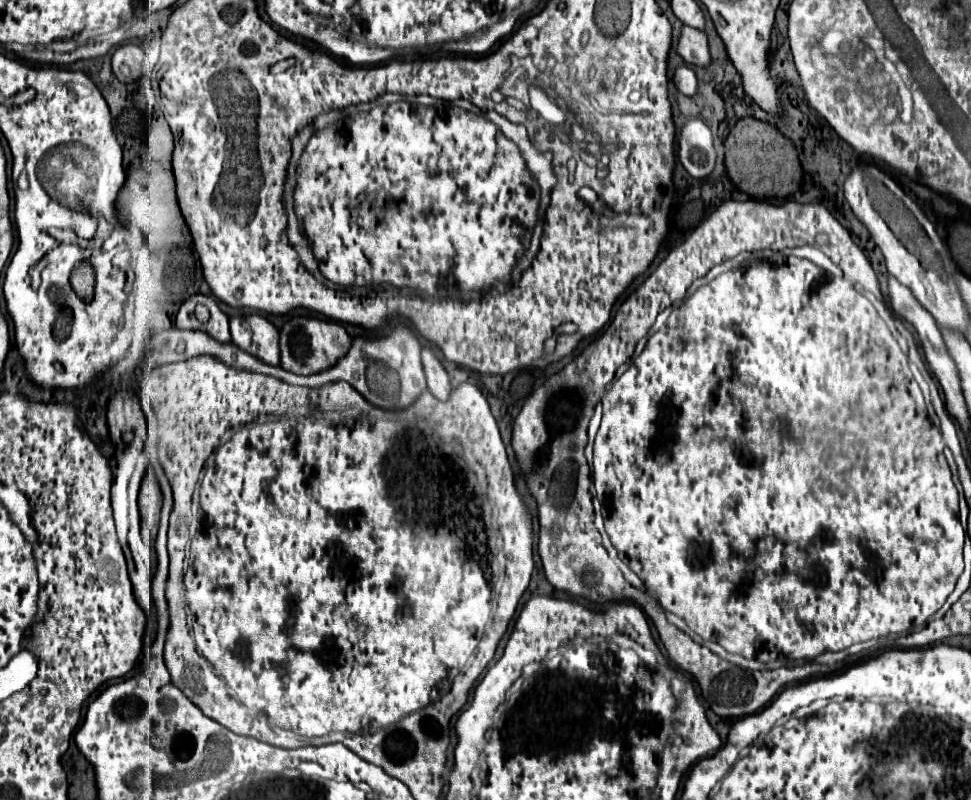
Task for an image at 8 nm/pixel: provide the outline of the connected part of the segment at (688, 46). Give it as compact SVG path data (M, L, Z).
M688 25L682 27L678 53L684 57L686 63L692 63L692 65L698 65L698 67L708 67L712 63L706 33L692 29Z

